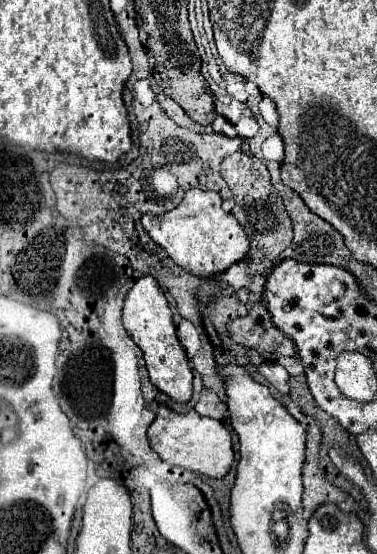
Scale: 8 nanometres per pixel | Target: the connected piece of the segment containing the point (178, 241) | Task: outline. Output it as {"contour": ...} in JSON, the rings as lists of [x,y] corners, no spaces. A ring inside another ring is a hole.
{"contour":[[[189,188],[183,196],[183,202],[161,216],[141,214],[141,224],[149,236],[165,248],[175,264],[183,266],[195,276],[215,276],[225,272],[231,264],[243,260],[249,250],[249,242],[239,222],[221,208],[221,196],[217,192]]]}

